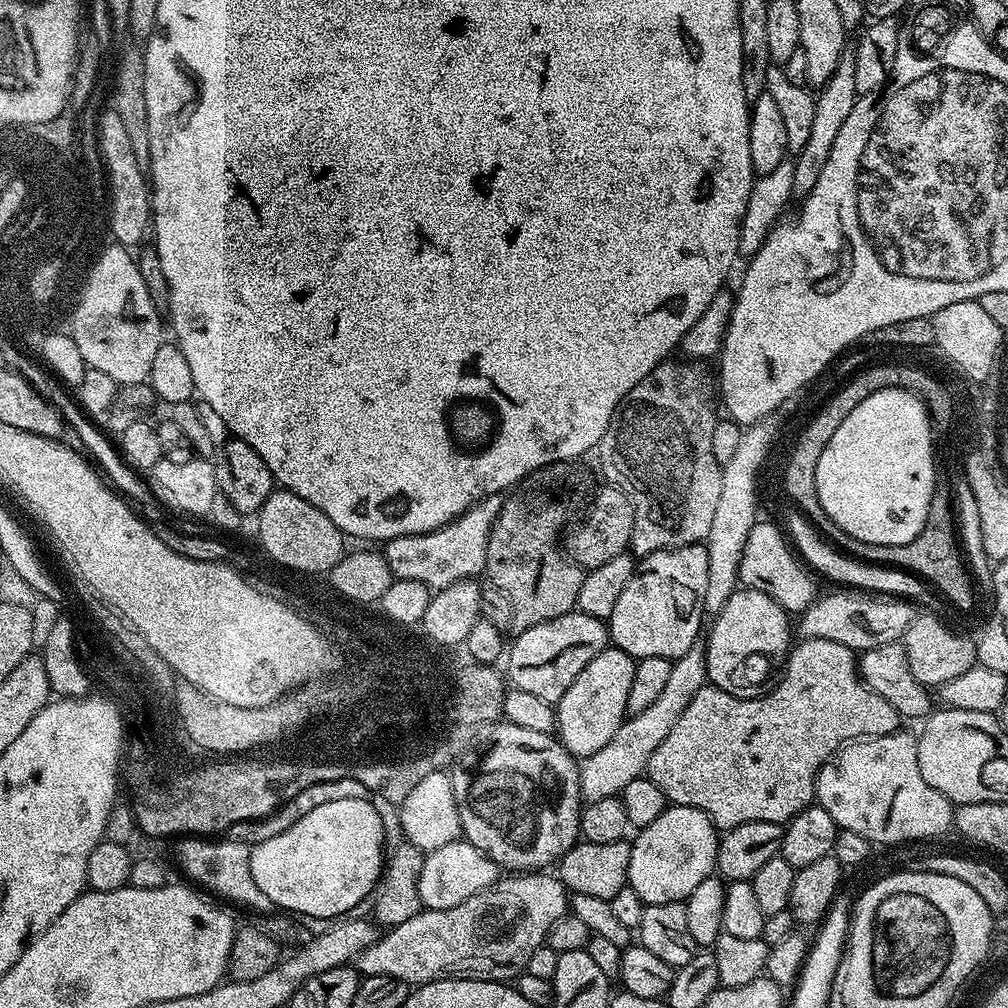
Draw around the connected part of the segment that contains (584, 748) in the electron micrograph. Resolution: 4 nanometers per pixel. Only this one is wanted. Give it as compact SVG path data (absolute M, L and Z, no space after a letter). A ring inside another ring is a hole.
M609 646L590 662L570 682L570 690L562 694L560 703L555 705L556 723L558 725L558 739L570 755L583 758L602 750L610 738L614 738L614 730L624 723L629 715L628 699L630 685L634 682L634 670L637 661L621 648Z

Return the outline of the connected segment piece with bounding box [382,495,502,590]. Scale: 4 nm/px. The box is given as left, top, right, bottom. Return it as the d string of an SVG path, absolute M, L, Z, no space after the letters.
M499 495L488 496L442 528L422 534L399 536L387 541L383 545L382 554L390 566L393 577L398 580L417 580L429 590L439 590L459 580L479 577L486 566L490 530L496 515L500 513L501 503Z

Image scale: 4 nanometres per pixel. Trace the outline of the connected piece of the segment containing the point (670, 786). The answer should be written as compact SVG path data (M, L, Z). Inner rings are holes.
M804 638L799 642L800 645L797 643L787 653L786 661L788 660L788 665L784 668L784 677L765 696L754 694L748 700L740 700L726 690L706 686L702 690L698 690L698 694L694 694L694 698L690 698L690 706L686 706L686 710L682 710L682 718L678 718L678 722L674 722L674 726L670 730L670 734L666 734L662 746L658 746L658 750L654 750L654 754L650 754L646 773L648 779L654 782L654 786L658 786L658 790L662 790L664 799L669 805L681 804L702 810L720 830L742 826L746 822L774 822L784 826L787 825L788 821L794 819L799 812L806 810L814 803L816 775L820 773L820 767L827 760L831 760L845 744L861 738L885 736L897 731L898 717L894 706L890 706L890 702L886 702L886 698L874 694L865 686L858 671L858 656L853 649L842 646L838 642L830 642L826 638L814 638L813 640Z

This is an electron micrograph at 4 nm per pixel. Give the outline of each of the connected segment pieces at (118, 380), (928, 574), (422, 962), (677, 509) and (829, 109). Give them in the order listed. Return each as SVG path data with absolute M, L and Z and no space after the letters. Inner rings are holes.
M109 243L109 248L96 260L96 265L88 272L88 281L78 292L80 301L72 312L72 328L70 335L81 352L85 365L94 370L102 370L102 374L110 374L117 386L142 383L147 381L150 366L154 363L154 353L162 342L160 336L160 320L162 313L150 302L150 294L146 290L146 282L142 282L142 274L136 265L136 256L123 244Z
M786 476L787 482L782 484L782 488L792 488L792 495L788 500L796 496L791 503L794 505L797 500L799 504L795 507L801 508L801 512L808 508L804 515L807 516L809 523L820 535L821 539L831 542L845 556L850 556L855 560L867 561L869 564L885 565L894 569L903 569L906 572L919 577L920 580L927 582L931 587L936 587L941 592L943 599L954 600L956 608L967 609L976 604L974 598L974 580L966 567L965 557L962 555L961 541L958 539L958 529L952 525L952 508L948 505L948 500L943 494L933 496L930 502L930 510L922 530L917 534L920 540L913 538L902 546L874 546L870 542L858 542L858 538L850 538L834 521L822 510L822 502L818 502L816 493L815 476Z
M548 870L538 872L526 872L523 874L504 874L496 879L492 885L486 889L479 890L470 898L466 898L464 902L459 902L452 909L427 909L419 912L414 918L406 918L399 921L395 926L389 927L388 932L376 939L372 945L366 950L362 950L362 954L356 957L354 967L361 977L366 976L389 976L390 978L398 978L403 980L409 986L419 986L428 984L431 980L498 980L508 982L517 975L518 970L523 969L528 963L530 954L534 954L534 950L545 947L548 932L559 922L564 916L570 912L570 893L564 884L560 881L559 875L553 874Z
M669 358L659 364L648 376L648 379L638 382L634 390L630 390L622 398L622 402L616 408L616 412L610 418L606 426L606 434L600 439L598 453L600 452L600 472L605 476L609 485L621 488L632 500L634 506L634 530L630 552L633 557L643 558L654 554L658 550L667 548L681 548L707 541L710 534L710 526L713 525L714 512L722 491L722 478L720 477L721 465L714 458L714 450L710 450L710 442L714 438L714 426L718 419L718 392L714 387L714 376L707 372L703 363L683 358Z
M845 50L838 62L838 68L825 82L824 87L815 93L814 123L810 129L810 139L806 146L794 156L794 193L807 194L814 190L814 182L822 175L822 169L830 158L830 150L834 150L834 138L838 138L838 130L850 118L850 110L854 110L858 93L854 86L854 58L855 51Z

